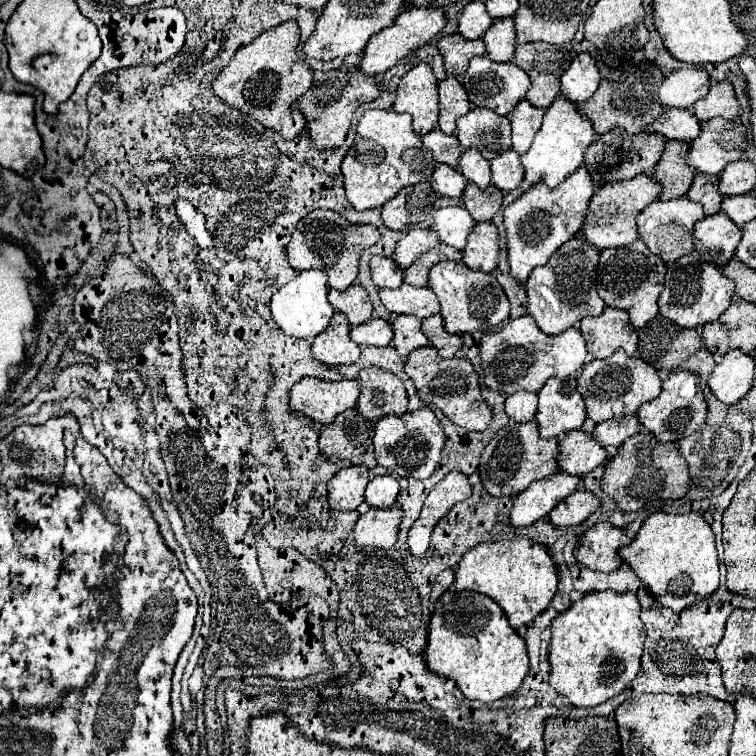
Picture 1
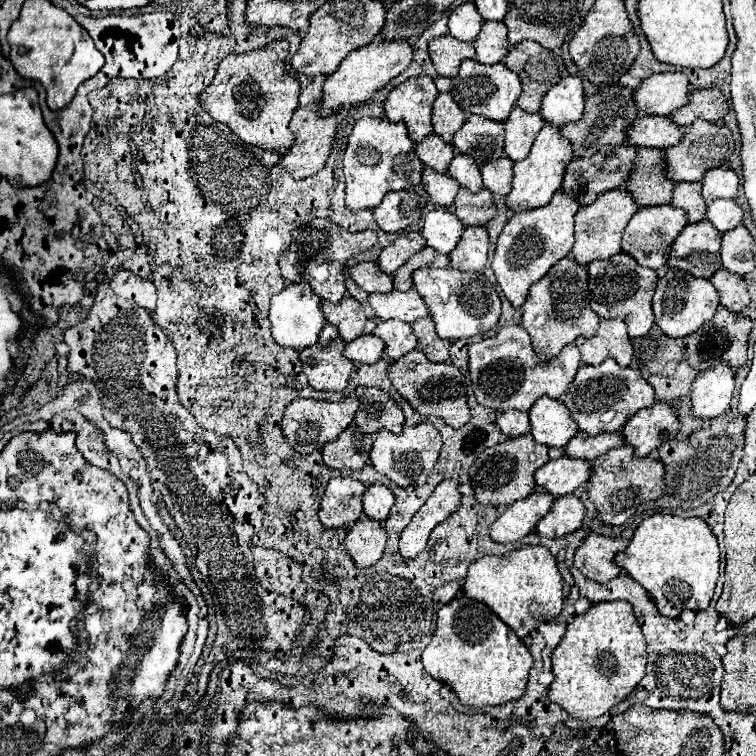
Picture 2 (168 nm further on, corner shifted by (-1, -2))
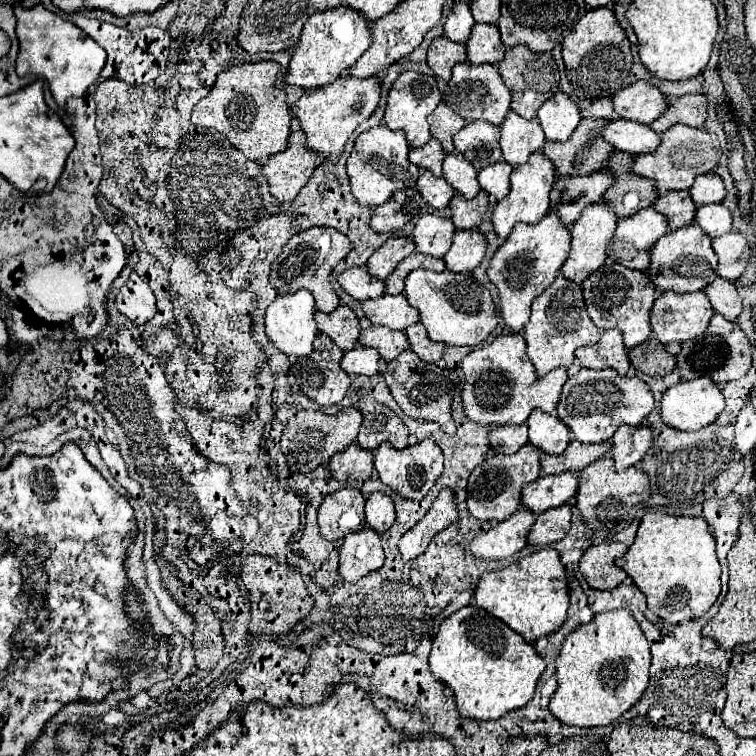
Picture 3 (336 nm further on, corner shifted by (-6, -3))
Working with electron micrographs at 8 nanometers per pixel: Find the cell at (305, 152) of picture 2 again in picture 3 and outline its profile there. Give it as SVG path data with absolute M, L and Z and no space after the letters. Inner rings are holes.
M301 130L291 132L289 148L271 156L263 164L263 174L269 180L271 194L281 202L293 200L309 182L317 168L317 160L319 156L305 146L305 134L301 134Z

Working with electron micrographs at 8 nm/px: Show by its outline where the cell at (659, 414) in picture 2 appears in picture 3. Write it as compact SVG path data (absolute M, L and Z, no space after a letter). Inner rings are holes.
M649 424L639 426L621 426L613 438L613 460L617 470L625 470L629 466L635 466L641 462L641 458L647 454L649 446L653 444L653 428Z

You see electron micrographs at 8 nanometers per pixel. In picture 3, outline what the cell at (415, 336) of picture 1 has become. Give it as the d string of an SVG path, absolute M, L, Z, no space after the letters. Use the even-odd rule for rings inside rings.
M377 324L363 330L361 336L359 336L359 342L365 344L365 346L371 346L371 348L377 348L381 358L387 360L387 362L391 362L403 350L409 348L409 340L405 338L403 332L395 332L395 330L377 326Z

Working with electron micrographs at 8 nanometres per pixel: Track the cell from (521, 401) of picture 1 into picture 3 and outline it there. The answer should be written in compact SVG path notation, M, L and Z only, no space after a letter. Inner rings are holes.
M527 424L521 426L495 426L489 434L491 448L499 454L515 454L527 444Z

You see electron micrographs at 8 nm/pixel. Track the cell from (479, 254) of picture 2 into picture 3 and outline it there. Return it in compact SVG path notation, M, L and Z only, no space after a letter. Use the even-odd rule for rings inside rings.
M479 228L473 230L457 230L453 246L445 254L447 270L451 272L471 272L475 270L487 250L487 238Z

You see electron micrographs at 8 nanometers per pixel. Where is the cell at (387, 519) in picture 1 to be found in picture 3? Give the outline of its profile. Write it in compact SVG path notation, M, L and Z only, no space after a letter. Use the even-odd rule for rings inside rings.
M369 526L361 528L359 532L347 534L339 548L339 558L339 572L347 582L357 582L369 572L381 568L385 562L385 554L379 534L375 530L369 530Z

